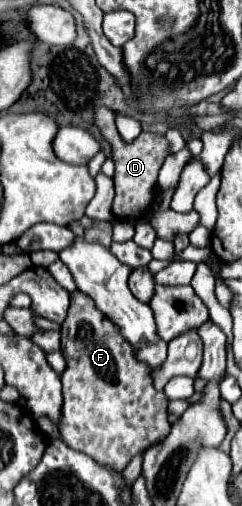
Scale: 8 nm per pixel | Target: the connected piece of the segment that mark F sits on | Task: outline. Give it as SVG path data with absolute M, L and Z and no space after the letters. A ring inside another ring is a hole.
M71 292L69 314L61 328L61 352L67 358L67 370L61 374L63 382L63 408L59 418L59 432L63 442L73 448L105 462L105 466L125 468L131 458L155 442L161 442L171 426L167 422L167 400L155 400L157 390L149 374L149 366L135 356L135 348L121 336L119 328L97 310L93 298L87 298L85 292Z

